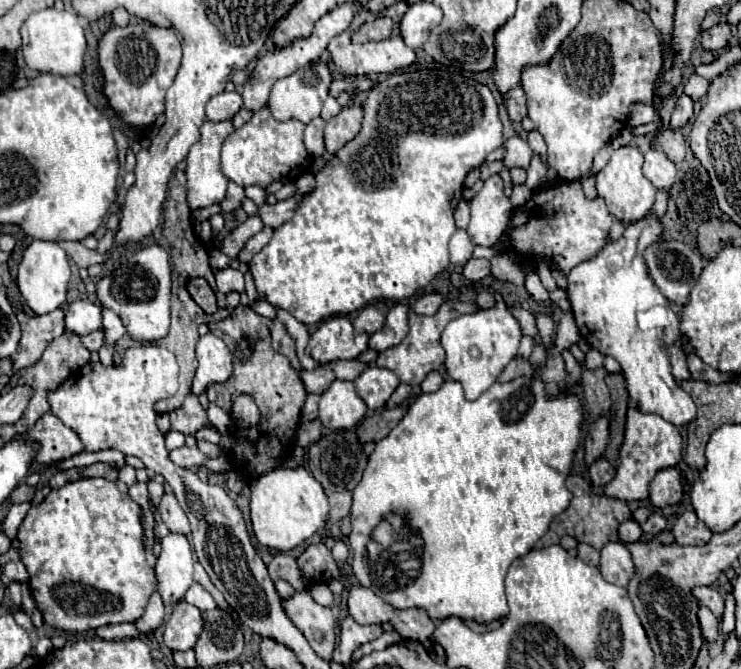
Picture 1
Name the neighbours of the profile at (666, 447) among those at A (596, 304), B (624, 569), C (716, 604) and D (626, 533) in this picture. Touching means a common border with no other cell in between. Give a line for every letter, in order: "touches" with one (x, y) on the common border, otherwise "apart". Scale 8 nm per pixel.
A: touches (656, 414)
B: apart
C: apart
D: apart

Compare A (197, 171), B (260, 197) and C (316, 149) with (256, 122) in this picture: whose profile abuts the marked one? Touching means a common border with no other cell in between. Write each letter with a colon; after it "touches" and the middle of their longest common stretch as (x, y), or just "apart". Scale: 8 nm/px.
A: touches (219, 154)
B: touches (255, 184)
C: touches (304, 143)

